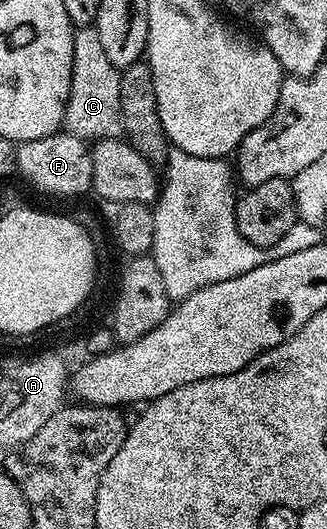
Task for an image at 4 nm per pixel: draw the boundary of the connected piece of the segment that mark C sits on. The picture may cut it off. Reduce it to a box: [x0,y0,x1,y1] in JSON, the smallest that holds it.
[62,28,123,143]

